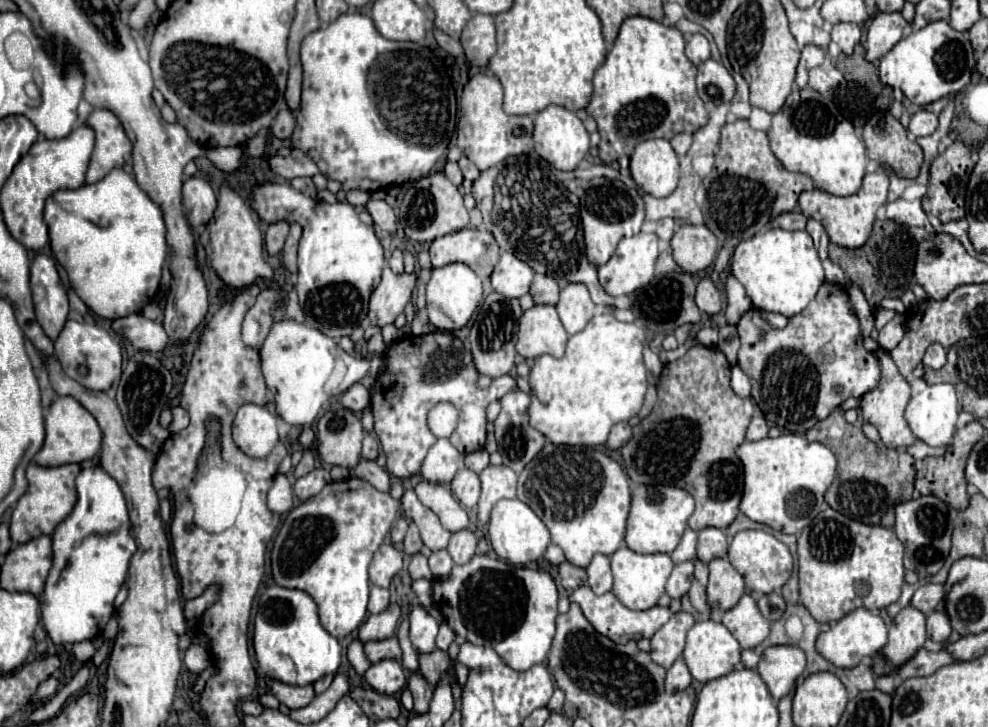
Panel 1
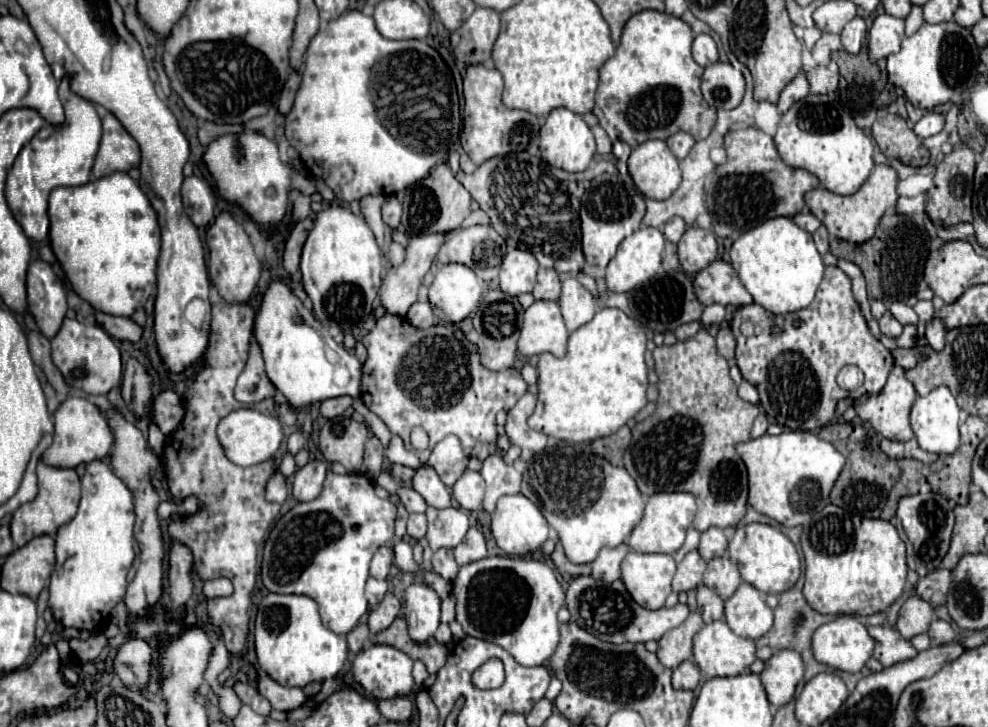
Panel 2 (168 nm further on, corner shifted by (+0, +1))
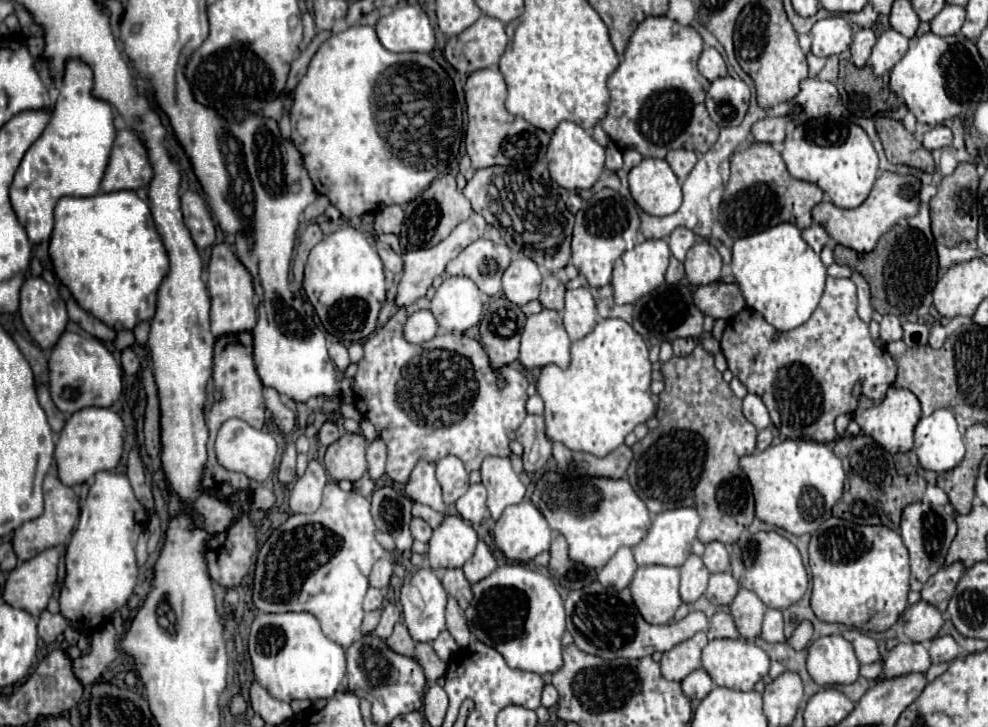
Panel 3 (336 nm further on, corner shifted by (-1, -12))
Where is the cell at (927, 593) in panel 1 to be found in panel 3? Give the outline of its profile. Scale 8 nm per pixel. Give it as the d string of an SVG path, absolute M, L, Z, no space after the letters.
M953 562L949 566L939 568L925 584L921 590L921 598L933 606L937 606L941 612L947 612L947 602L955 592L955 586L965 572L965 564Z

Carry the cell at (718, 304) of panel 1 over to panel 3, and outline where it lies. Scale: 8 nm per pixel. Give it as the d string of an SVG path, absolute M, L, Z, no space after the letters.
M713 282L707 286L699 286L693 294L693 300L705 316L723 318L723 320L733 318L737 312L745 308L745 300L737 284Z

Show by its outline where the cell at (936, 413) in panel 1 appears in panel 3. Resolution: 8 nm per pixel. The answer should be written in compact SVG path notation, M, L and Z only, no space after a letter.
M921 408L921 417L923 418L915 426L913 446L921 468L933 470L937 474L949 472L965 456L963 438L953 412L941 408L935 410L931 416L925 416Z

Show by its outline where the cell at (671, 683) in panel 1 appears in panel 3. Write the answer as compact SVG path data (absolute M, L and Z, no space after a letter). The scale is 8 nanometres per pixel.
M703 668L691 672L691 674L681 682L681 686L683 686L683 692L685 692L689 698L697 698L697 700L705 698L705 696L715 688L711 676L709 676Z

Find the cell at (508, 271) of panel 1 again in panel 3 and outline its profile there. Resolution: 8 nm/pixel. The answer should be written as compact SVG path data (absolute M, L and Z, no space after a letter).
M513 260L509 268L503 272L503 290L505 296L517 304L523 306L535 298L539 298L539 284L541 284L541 272L533 260Z

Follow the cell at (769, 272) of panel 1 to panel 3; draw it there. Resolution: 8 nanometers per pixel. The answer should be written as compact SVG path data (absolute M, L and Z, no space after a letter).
M777 224L777 228L769 228L765 232L737 238L733 244L733 276L737 280L737 286L741 288L741 294L749 308L757 310L771 326L775 326L779 332L793 330L809 320L813 310L817 308L823 288L825 288L825 266L821 262L820 253L813 252L809 244L801 238L801 230L795 224Z

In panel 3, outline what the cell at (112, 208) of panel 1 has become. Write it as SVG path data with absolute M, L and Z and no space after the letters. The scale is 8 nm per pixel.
M133 190L95 194L89 198L63 196L55 206L55 228L51 234L49 256L59 280L69 288L77 304L109 328L117 332L133 330L139 322L153 318L157 308L157 290L165 278L165 272L169 272L169 260L155 228L149 204L143 202Z

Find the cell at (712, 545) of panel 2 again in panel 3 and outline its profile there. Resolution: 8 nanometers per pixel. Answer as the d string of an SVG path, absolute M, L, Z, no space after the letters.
M721 542L705 544L703 564L709 568L709 572L725 572L725 570L729 570L729 552L727 552L727 546L721 544Z

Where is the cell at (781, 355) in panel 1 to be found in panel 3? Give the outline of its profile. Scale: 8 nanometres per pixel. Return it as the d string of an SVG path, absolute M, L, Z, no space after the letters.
M829 276L829 278L827 278L827 284L825 284L823 298L821 298L819 306L815 308L815 312L811 314L811 318L809 318L805 324L801 324L799 328L795 328L795 330L777 334L777 338L775 338L775 334L777 334L777 330L775 330L771 324L767 324L765 318L763 318L759 312L755 312L753 308L745 308L745 310L741 310L737 316L733 316L733 318L727 320L727 326L725 326L725 332L723 332L723 338L721 338L721 352L723 352L723 356L725 356L725 360L727 360L727 366L731 368L731 372L747 386L747 390L763 398L763 402L765 402L765 406L767 406L767 410L769 410L769 414L771 414L771 420L773 420L775 428L777 428L777 430L781 432L781 436L785 436L785 438L815 440L815 442L825 442L825 444L827 444L827 442L833 442L833 440L837 438L837 432L835 432L835 418L837 418L839 414L853 414L855 408L857 408L857 398L853 396L853 386L855 386L857 380L863 382L861 394L867 396L867 398L871 398L871 400L881 400L881 398L885 396L887 388L895 382L897 366L895 366L895 362L891 360L891 356L889 356L883 348L879 348L879 346L873 344L873 340L871 340L871 336L869 336L869 330L867 330L867 324L857 316L855 284L853 284L853 280L849 280L849 278L831 278L831 276Z

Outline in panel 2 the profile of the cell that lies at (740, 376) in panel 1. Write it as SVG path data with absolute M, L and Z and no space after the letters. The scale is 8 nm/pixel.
M742 381L742 383L738 385L738 395L740 395L744 401L748 401L748 403L758 405L758 391L756 391L756 387L750 385L748 381Z

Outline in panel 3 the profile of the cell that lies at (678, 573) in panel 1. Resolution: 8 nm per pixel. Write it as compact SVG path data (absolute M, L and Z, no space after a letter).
M691 554L679 570L681 570L681 598L683 602L693 604L707 590L707 580L711 574L705 568L703 560L695 554Z

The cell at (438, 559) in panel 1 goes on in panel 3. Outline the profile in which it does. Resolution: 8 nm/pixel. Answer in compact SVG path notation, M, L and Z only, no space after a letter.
M461 568L445 570L445 574L443 574L443 586L445 586L447 594L453 596L463 610L469 608L469 604L473 600L473 592L471 592L471 584L467 582L467 578L465 578L465 574L463 574Z

